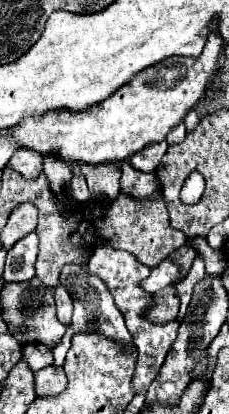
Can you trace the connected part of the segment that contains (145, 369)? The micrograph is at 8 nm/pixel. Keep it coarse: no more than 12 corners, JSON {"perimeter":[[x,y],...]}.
{"perimeter":[[144,264],[100,266],[134,338],[134,394],[148,392],[176,338],[178,320],[156,324]]}

